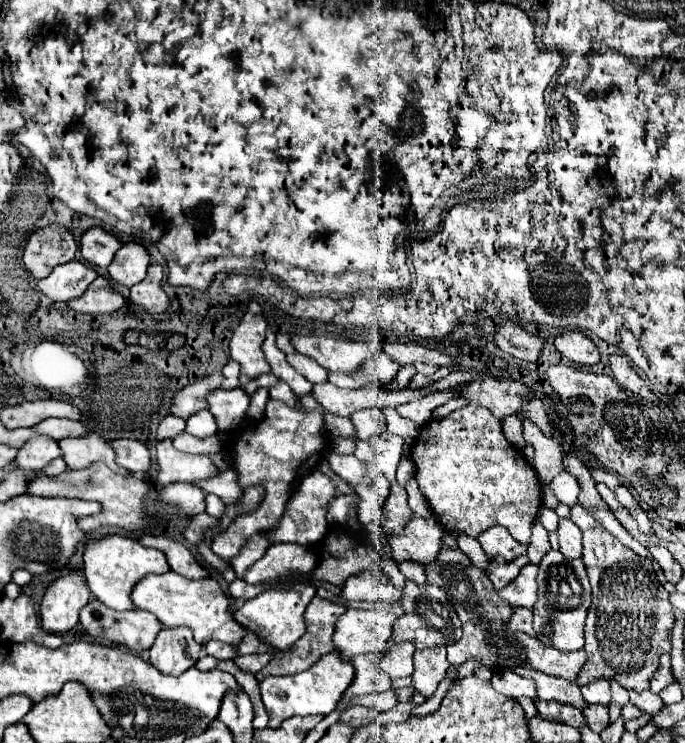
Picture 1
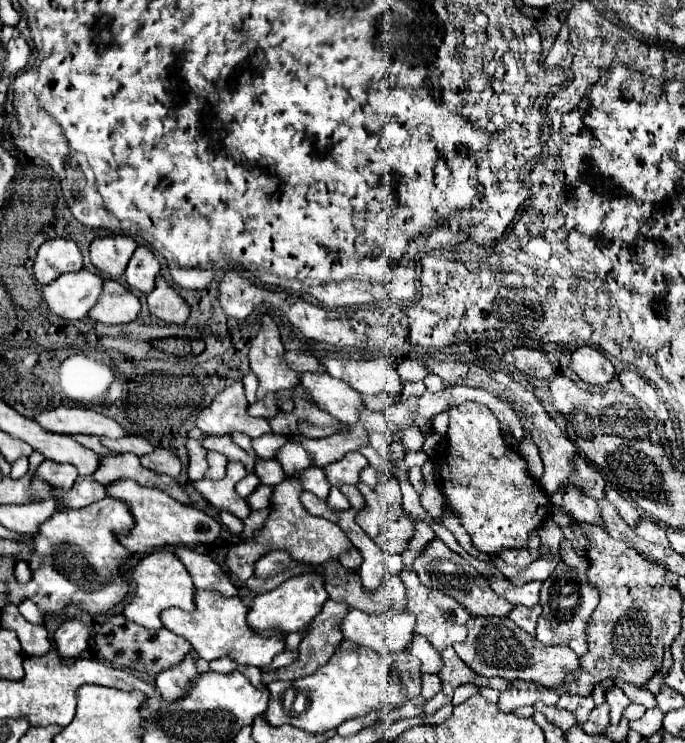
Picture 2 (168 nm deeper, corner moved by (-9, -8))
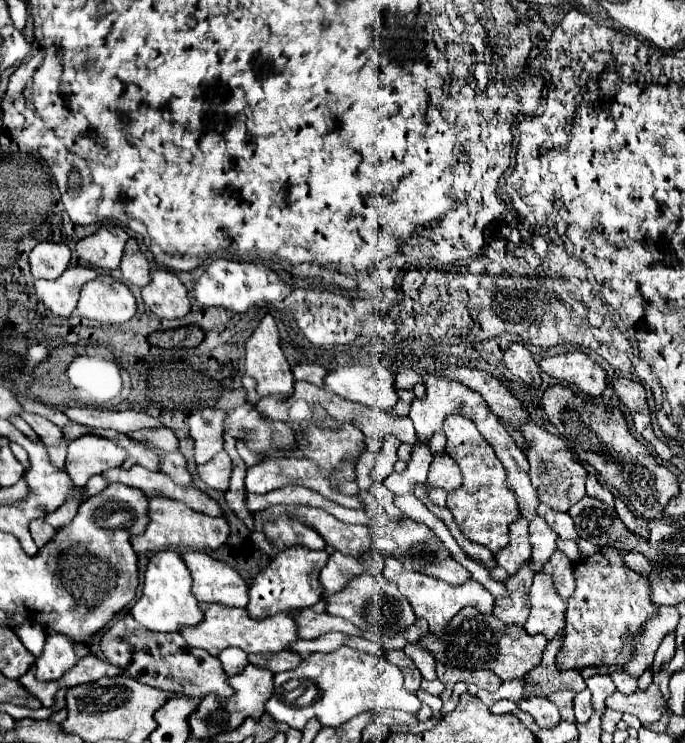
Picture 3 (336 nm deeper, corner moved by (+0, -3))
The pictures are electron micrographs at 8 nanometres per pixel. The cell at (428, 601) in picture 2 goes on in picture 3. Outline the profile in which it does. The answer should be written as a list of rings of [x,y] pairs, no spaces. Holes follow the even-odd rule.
[[[393,557],[385,559],[385,573],[383,575],[385,575],[387,581],[397,585],[401,595],[407,597],[407,601],[413,607],[415,617],[425,619],[429,623],[429,631],[433,635],[441,635],[443,627],[447,627],[447,623],[457,615],[457,611],[461,611],[464,607],[476,607],[481,613],[491,613],[493,611],[495,599],[477,581],[467,581],[459,587],[453,587],[453,585],[447,585],[441,579],[427,577],[427,575],[421,575],[421,573],[415,573],[415,571],[405,571],[405,569],[401,569],[401,563]]]

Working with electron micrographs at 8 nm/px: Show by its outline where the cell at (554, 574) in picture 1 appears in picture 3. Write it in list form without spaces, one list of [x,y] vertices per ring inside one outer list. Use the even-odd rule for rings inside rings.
[[[535,573],[529,591],[531,613],[525,623],[529,635],[543,633],[549,641],[557,639],[565,627],[565,605],[567,601],[555,591],[553,577],[549,573]]]

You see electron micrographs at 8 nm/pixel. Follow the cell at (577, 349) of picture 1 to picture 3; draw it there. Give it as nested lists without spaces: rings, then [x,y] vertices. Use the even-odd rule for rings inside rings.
[[[567,351],[547,357],[541,361],[541,369],[559,381],[575,385],[591,397],[601,395],[607,385],[605,369],[583,351]]]

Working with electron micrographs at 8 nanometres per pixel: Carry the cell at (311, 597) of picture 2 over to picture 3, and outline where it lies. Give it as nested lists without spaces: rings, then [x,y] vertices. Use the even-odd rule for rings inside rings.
[[[307,547],[283,549],[257,577],[249,589],[247,613],[253,619],[265,619],[275,613],[289,613],[305,607],[313,607],[323,597],[323,587],[319,583],[319,571],[327,563],[327,551],[311,551]]]

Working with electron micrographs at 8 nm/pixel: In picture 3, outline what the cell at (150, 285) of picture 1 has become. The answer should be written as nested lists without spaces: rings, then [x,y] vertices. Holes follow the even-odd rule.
[[[153,271],[151,283],[141,293],[143,303],[161,319],[179,319],[191,311],[187,289],[175,273]]]

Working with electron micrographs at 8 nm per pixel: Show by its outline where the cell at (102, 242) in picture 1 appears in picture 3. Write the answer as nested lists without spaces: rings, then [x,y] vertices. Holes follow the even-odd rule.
[[[101,227],[97,233],[81,239],[77,243],[77,253],[83,261],[99,267],[103,271],[113,271],[119,267],[123,247],[129,235],[123,227]]]

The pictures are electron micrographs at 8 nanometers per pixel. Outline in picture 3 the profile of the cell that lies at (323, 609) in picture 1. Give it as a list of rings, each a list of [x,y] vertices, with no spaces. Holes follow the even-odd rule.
[[[279,651],[279,653],[267,653],[267,655],[249,655],[249,663],[255,667],[267,667],[273,673],[291,671],[301,663],[301,655],[295,655],[291,651]]]

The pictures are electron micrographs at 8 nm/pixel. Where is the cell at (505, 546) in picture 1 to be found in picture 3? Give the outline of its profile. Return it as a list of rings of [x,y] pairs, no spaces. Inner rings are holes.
[[[517,521],[511,525],[511,539],[509,545],[495,553],[495,561],[499,567],[503,567],[509,575],[515,575],[527,559],[531,559],[531,541],[529,541],[529,521]]]

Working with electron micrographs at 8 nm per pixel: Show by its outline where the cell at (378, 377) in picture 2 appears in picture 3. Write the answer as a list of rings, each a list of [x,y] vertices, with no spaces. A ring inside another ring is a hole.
[[[379,363],[335,367],[325,377],[325,389],[343,399],[379,409],[391,409],[397,403],[393,375]]]

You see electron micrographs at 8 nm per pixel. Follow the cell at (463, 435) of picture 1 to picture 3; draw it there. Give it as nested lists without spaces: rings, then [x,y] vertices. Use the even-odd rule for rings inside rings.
[[[453,413],[443,423],[443,433],[447,435],[447,453],[457,461],[463,475],[463,485],[447,493],[447,509],[453,513],[461,533],[479,545],[489,547],[491,553],[507,547],[509,525],[519,519],[519,505],[515,493],[507,487],[507,471],[499,463],[493,447],[483,439],[475,423],[463,415]]]

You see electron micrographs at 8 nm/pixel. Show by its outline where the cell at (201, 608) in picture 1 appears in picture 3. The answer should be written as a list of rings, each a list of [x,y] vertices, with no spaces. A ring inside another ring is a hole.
[[[199,603],[203,609],[203,621],[195,627],[179,627],[179,635],[193,647],[205,649],[209,655],[217,657],[227,647],[241,647],[245,653],[275,653],[287,649],[289,643],[297,639],[295,621],[285,615],[271,615],[267,619],[255,621],[241,607],[223,607],[221,603]]]

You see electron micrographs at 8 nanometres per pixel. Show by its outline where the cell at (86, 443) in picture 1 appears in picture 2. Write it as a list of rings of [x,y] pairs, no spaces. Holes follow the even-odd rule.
[[[136,454],[104,456],[104,460],[100,460],[100,468],[94,472],[94,478],[102,486],[108,486],[108,484],[122,480],[122,478],[130,478],[130,480],[142,484],[142,486],[156,486],[156,488],[168,492],[172,498],[180,500],[182,504],[188,504],[188,506],[194,504],[190,500],[190,496],[184,492],[184,488],[180,486],[178,480],[164,476],[164,474],[156,474],[156,472],[144,468]]]

